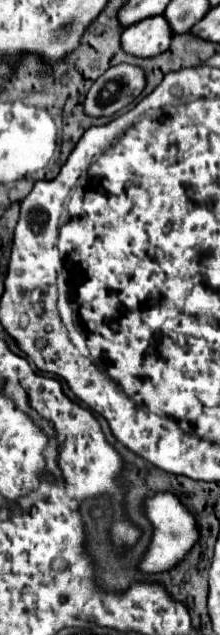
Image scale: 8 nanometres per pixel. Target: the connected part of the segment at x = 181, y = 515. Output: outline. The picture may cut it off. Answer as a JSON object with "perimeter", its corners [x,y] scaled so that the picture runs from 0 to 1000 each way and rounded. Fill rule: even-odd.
{"perimeter":[[[723,775],[695,784],[668,784],[659,806],[668,806],[668,816],[705,828],[705,841],[695,841],[695,850],[686,850],[686,860],[677,860],[668,872],[632,885],[632,894],[668,904],[777,898],[868,866],[868,860],[895,854],[905,835],[895,835],[886,816],[850,806],[850,800],[777,775]]]}

